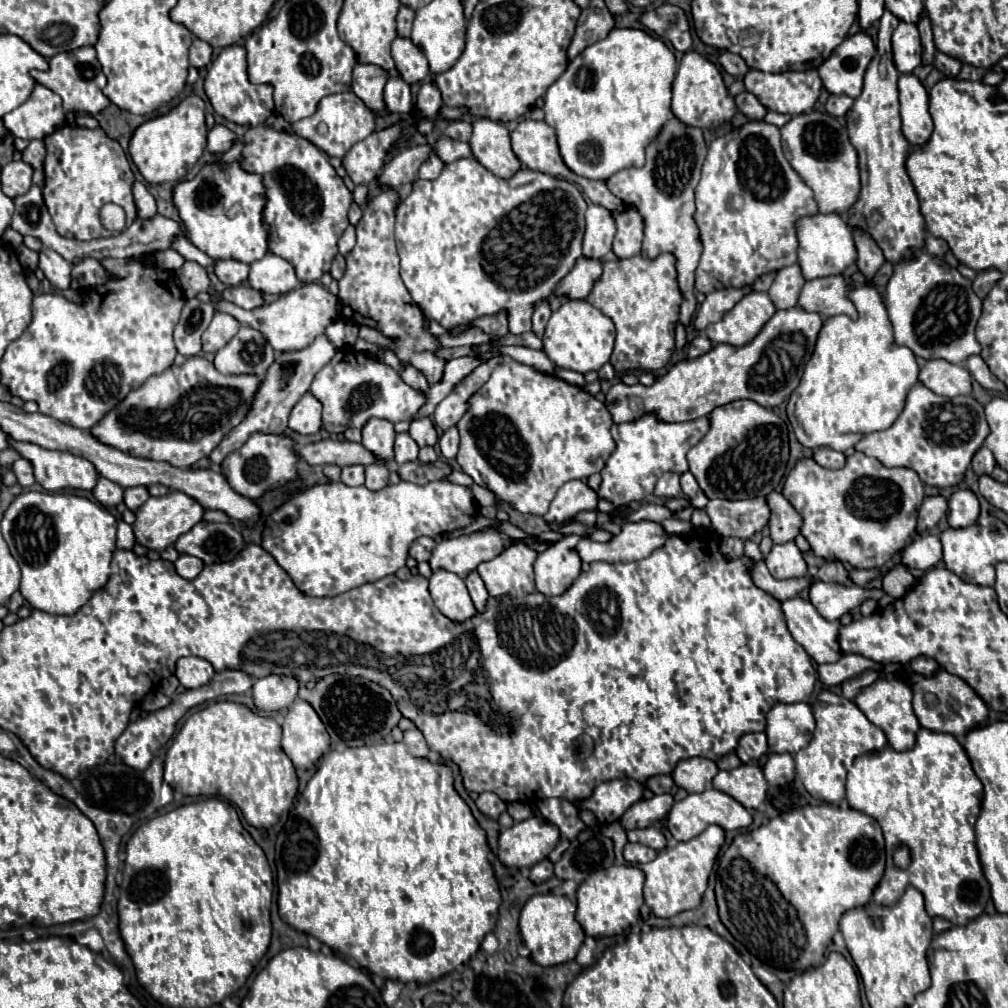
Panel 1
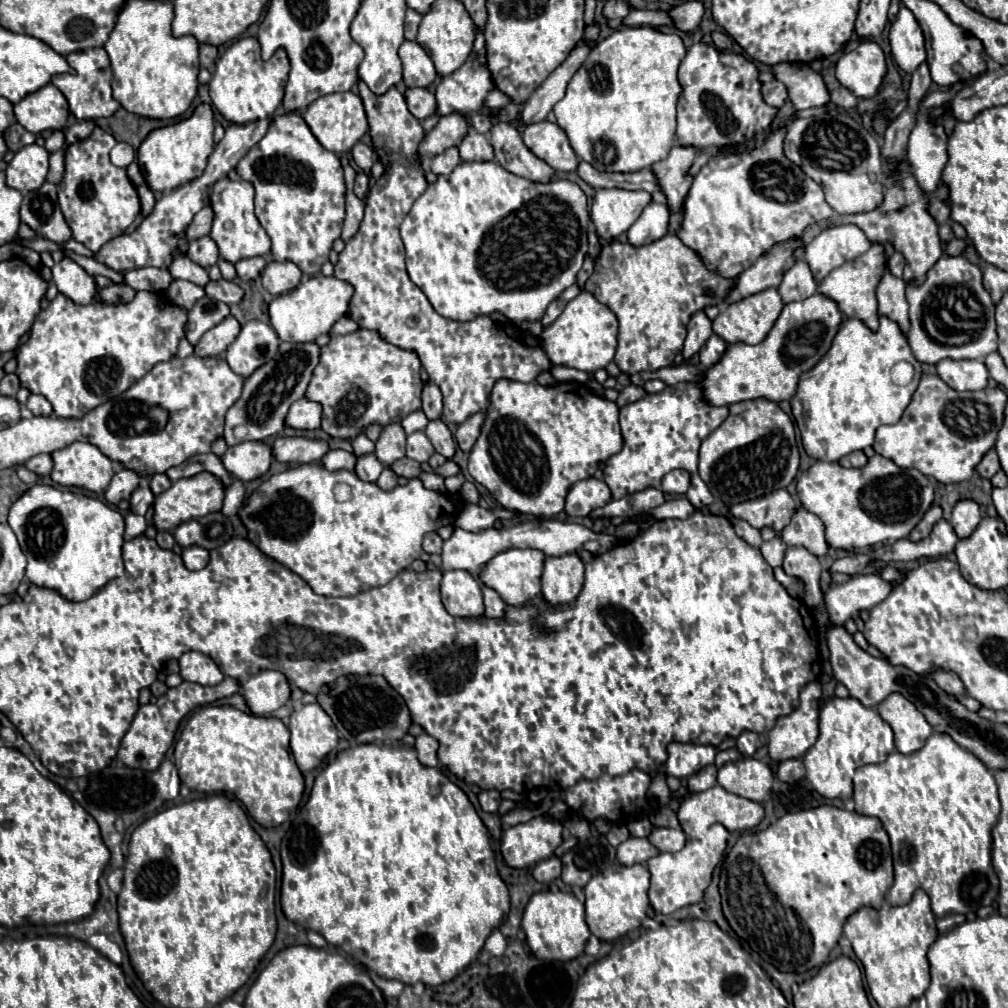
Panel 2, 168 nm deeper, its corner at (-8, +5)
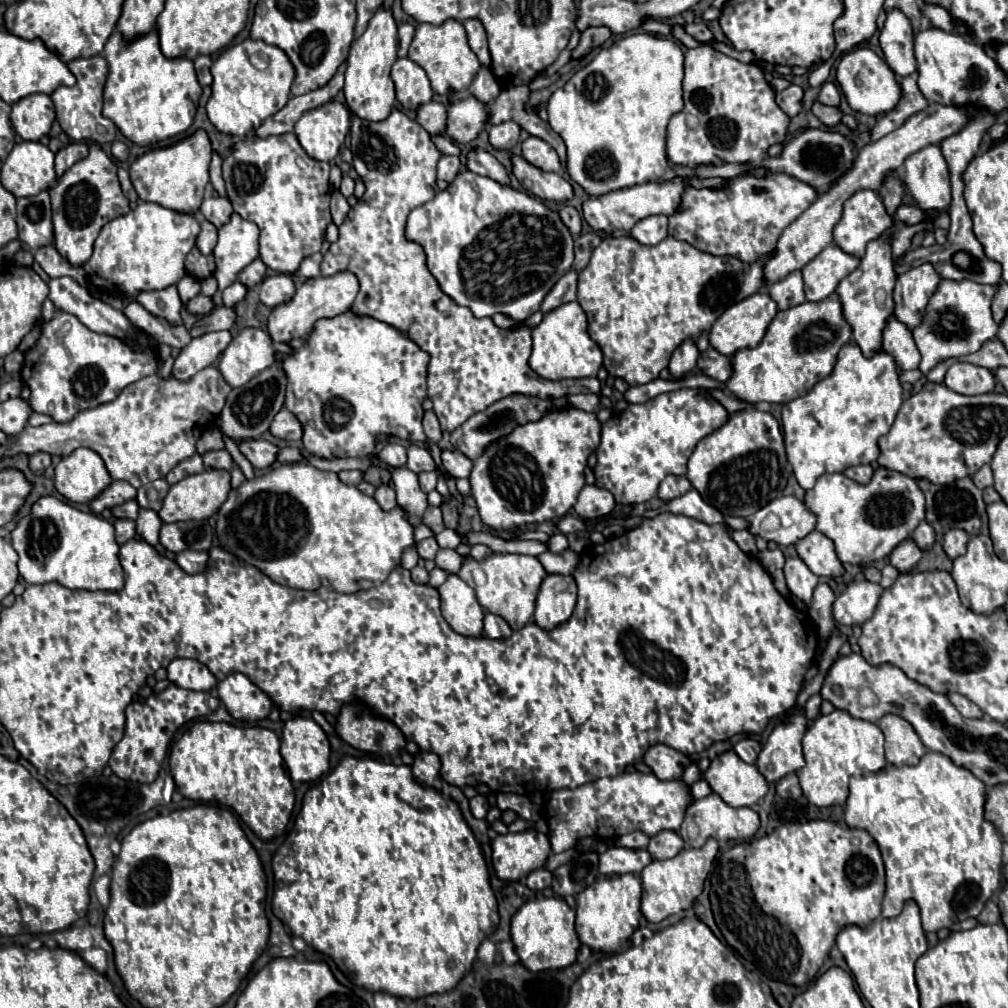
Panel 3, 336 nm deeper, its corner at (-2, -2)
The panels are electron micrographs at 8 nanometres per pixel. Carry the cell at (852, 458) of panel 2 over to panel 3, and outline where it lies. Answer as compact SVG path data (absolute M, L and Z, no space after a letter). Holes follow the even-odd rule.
M856 465L856 467L848 467L844 471L844 475L850 477L850 479L854 479L854 481L858 481L858 483L868 483L870 477L872 477L872 471L874 469L870 465Z

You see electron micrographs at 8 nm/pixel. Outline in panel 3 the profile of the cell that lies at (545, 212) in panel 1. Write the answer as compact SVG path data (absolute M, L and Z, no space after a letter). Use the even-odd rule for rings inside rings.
M462 169L446 189L434 195L434 199L410 211L404 237L422 247L426 267L442 293L456 305L468 307L478 319L502 313L516 323L524 321L532 313L540 311L542 299L556 281L572 269L574 261L574 239L558 211L550 209L542 199L508 185L500 185L490 177L476 175L468 169Z

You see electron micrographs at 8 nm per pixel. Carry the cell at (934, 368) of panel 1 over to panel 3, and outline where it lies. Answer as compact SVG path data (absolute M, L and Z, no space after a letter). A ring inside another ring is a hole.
M956 361L946 371L944 385L960 395L978 395L978 393L990 393L996 385L996 379L990 369Z

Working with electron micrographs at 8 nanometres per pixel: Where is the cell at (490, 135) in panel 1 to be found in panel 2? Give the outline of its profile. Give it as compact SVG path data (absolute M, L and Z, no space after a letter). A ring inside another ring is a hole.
M498 122L490 130L490 144L494 146L496 160L512 174L528 178L532 182L548 182L554 176L554 168L536 158L516 128L506 122Z

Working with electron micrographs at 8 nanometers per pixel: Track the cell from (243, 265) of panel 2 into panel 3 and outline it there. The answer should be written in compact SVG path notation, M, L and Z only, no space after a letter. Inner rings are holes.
M256 259L256 261L252 261L248 267L244 267L240 271L238 281L242 285L246 285L246 287L254 287L254 285L258 285L264 279L264 275L266 275L266 265L260 259Z

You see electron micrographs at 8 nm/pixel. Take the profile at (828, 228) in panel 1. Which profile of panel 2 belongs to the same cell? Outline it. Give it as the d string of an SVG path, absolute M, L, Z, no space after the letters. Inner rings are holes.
M836 226L820 232L804 250L804 260L808 262L814 280L820 284L834 268L862 256L872 242L864 232L854 226Z

